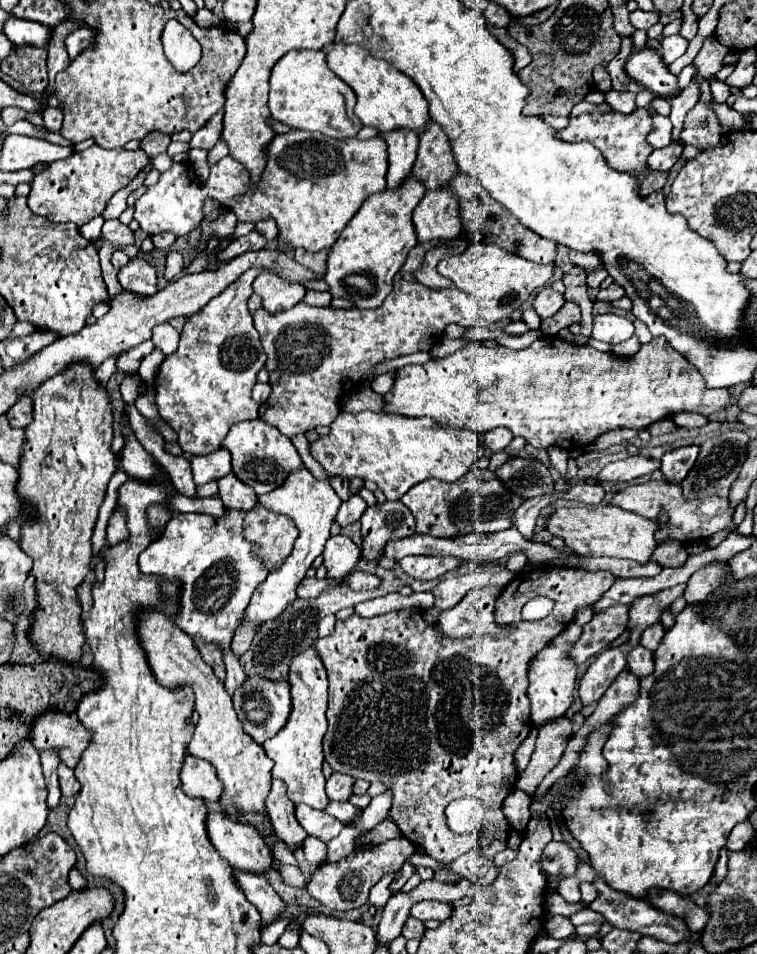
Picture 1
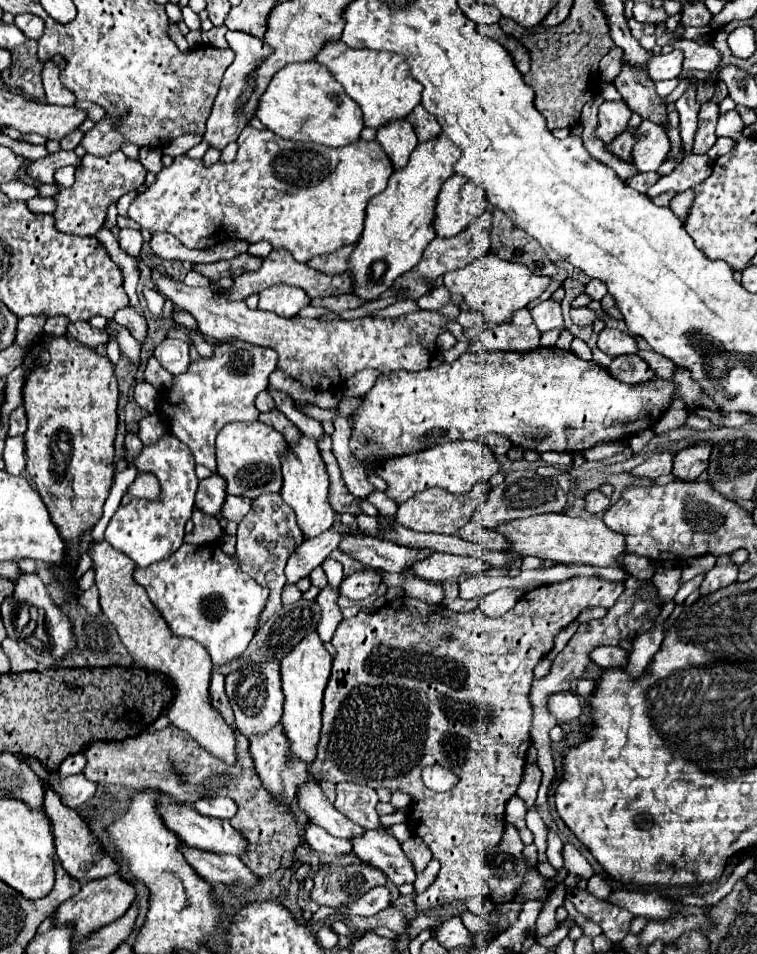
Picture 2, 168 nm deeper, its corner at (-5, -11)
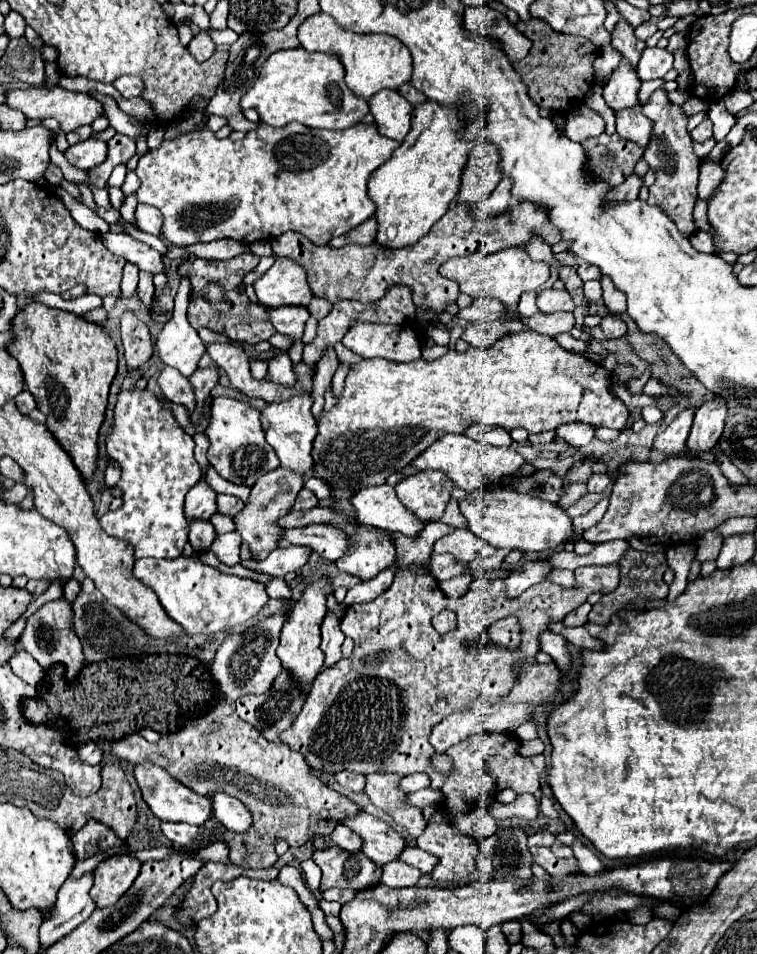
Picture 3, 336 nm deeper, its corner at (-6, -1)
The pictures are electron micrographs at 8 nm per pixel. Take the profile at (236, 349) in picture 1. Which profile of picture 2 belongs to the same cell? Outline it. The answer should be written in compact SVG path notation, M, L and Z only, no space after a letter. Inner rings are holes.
M223 342L215 346L215 354L211 358L201 358L199 362L193 362L189 370L181 376L175 376L175 386L169 390L165 398L161 398L161 412L165 414L171 432L185 442L195 462L201 466L207 466L211 472L215 472L215 436L227 422L253 422L257 420L259 412L255 408L255 396L267 388L269 374L277 368L277 356L271 352L271 348L259 348L247 342Z

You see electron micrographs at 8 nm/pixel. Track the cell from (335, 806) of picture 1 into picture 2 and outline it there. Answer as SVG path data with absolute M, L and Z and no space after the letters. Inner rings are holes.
M367 830L363 836L351 840L353 852L365 862L385 872L387 888L391 892L392 903L400 896L397 888L405 882L415 882L415 868L403 854L399 842L387 832Z

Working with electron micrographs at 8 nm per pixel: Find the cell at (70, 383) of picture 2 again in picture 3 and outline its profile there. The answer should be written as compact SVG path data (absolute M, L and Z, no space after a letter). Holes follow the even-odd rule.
M28 304L26 308L18 310L16 318L12 320L12 330L16 334L16 342L8 348L8 352L20 364L26 390L36 398L38 410L46 416L46 428L72 458L82 478L92 478L98 470L98 434L106 416L108 392L118 366L118 352L112 338L100 326L86 322L72 312L48 308L44 304Z

